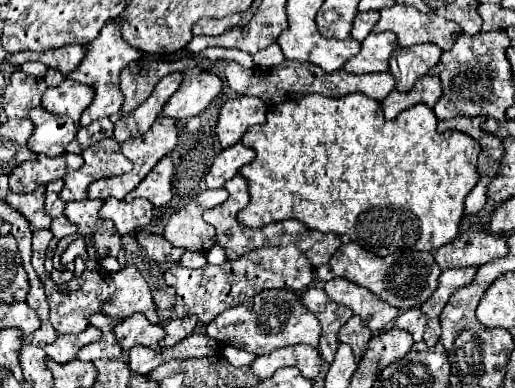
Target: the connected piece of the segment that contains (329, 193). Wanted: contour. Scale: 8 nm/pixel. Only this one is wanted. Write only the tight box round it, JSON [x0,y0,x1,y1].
[238,93,480,257]

